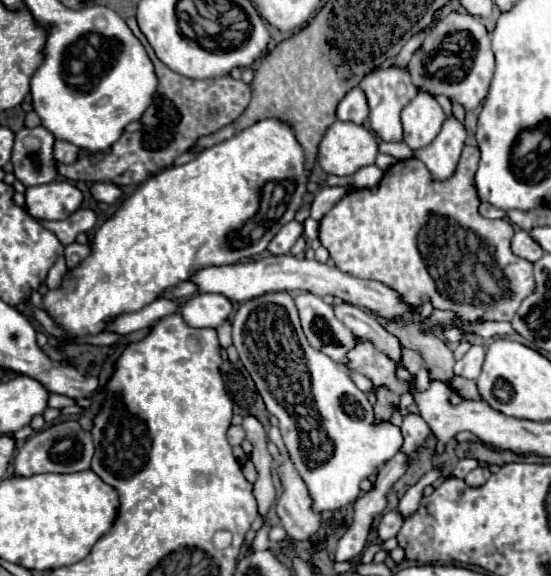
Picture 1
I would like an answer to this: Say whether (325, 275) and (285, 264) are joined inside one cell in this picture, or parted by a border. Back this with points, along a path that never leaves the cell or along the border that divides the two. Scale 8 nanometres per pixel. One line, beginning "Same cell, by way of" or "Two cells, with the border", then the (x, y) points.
Same cell, by way of (305, 269)

